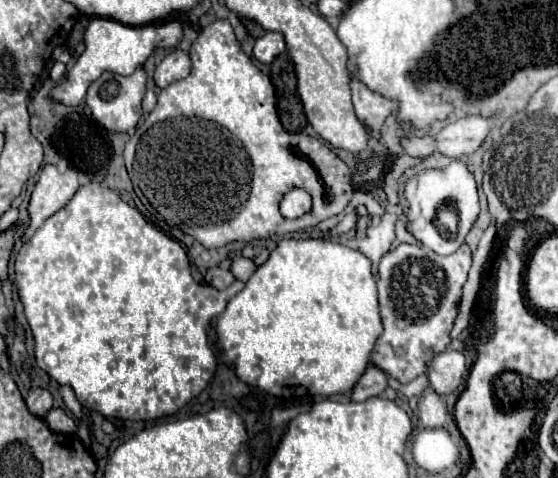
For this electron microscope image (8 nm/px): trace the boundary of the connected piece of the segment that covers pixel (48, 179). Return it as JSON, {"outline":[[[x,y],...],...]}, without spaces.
{"outline":[[[44,165],[40,169],[40,179],[32,191],[30,199],[30,227],[26,229],[22,241],[32,237],[32,233],[52,215],[56,209],[62,209],[76,189],[80,189],[80,171],[76,167],[68,167],[60,171],[56,165]]]}

